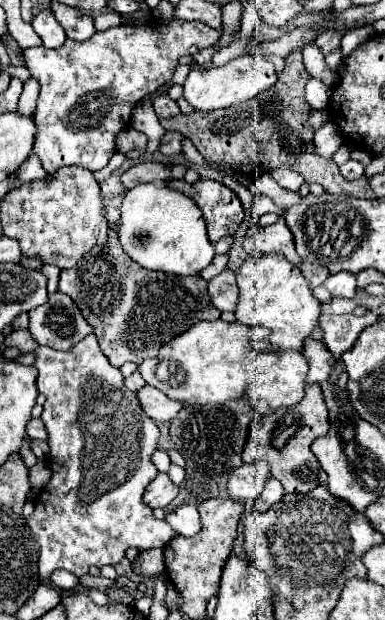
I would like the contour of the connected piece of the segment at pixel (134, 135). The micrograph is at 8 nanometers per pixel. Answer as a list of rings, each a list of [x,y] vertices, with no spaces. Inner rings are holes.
[[[127,126],[121,130],[121,134],[117,136],[117,150],[127,154],[129,150],[135,150],[135,148],[145,148],[147,146],[147,136],[137,132],[135,128]]]

